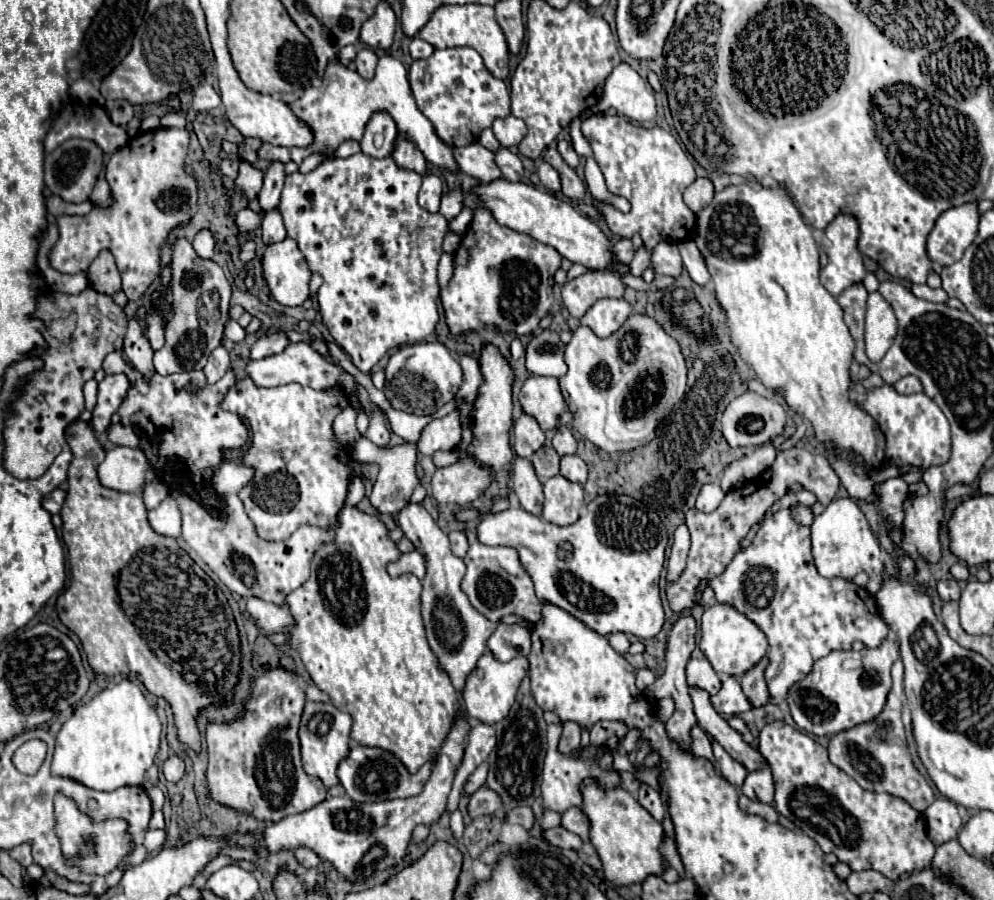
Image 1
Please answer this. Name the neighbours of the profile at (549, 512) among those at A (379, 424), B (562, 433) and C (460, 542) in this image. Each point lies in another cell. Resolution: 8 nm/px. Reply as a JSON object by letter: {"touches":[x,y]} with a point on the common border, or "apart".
{"A":"apart","B":"apart","C":"apart"}

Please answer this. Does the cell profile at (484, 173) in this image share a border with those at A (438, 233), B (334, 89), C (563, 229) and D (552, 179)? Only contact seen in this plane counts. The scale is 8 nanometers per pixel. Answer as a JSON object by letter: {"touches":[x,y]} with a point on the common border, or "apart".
{"A":"apart","B":{"touches":[454,159]},"C":{"touches":[491,179]},"D":"apart"}

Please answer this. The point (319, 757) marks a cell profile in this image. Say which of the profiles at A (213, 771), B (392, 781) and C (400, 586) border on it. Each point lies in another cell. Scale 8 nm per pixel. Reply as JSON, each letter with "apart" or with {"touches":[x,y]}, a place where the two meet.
{"A":{"touches":[300,753]},"B":{"touches":[338,764]},"C":{"touches":[348,715]}}

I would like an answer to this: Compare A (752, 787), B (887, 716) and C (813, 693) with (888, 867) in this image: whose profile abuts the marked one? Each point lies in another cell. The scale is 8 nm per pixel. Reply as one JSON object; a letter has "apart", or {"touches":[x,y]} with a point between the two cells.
{"A":{"touches":[772,781]},"B":{"touches":[870,789]},"C":{"touches":[801,730]}}

